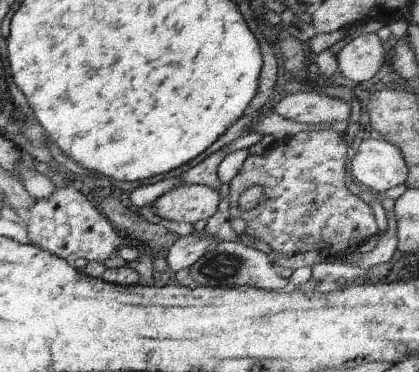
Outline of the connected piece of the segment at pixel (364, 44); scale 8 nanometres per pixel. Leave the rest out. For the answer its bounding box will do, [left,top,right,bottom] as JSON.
[335,31,387,85]

